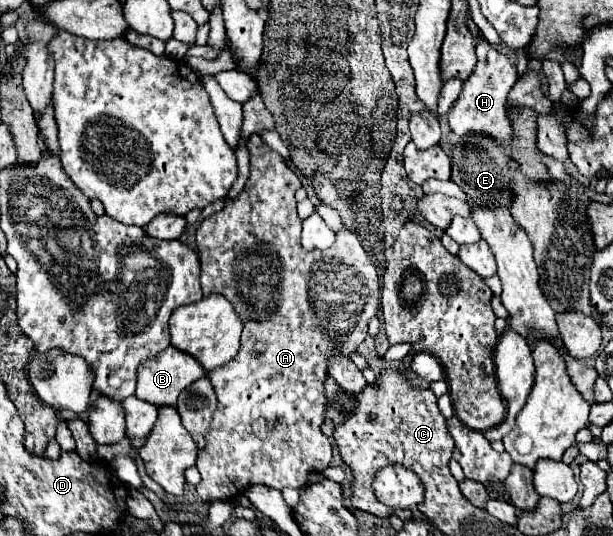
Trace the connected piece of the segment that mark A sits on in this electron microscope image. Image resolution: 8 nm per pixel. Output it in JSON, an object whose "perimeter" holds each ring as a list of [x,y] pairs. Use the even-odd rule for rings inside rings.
{"perimeter":[[[253,133],[249,137],[249,153],[251,153],[251,175],[245,183],[245,189],[237,195],[237,199],[225,199],[225,209],[217,211],[215,215],[211,215],[209,219],[203,219],[199,229],[197,229],[197,253],[199,253],[199,261],[201,261],[201,287],[203,293],[221,293],[225,295],[237,315],[243,321],[243,335],[241,335],[241,349],[237,353],[237,357],[233,357],[229,363],[211,369],[207,373],[207,377],[213,383],[213,389],[217,393],[217,411],[213,415],[211,421],[211,431],[207,433],[207,445],[205,449],[199,451],[197,457],[197,469],[201,473],[201,483],[197,485],[197,493],[201,495],[201,499],[205,499],[205,503],[211,501],[229,501],[231,497],[243,493],[247,487],[251,485],[267,485],[273,489],[285,489],[285,487],[293,487],[293,489],[301,489],[305,487],[305,483],[309,481],[311,473],[319,473],[323,469],[329,467],[331,457],[333,457],[333,447],[331,441],[323,435],[321,425],[325,421],[325,411],[327,411],[327,397],[325,397],[325,379],[329,377],[327,373],[327,361],[333,355],[343,355],[343,357],[351,357],[357,347],[365,341],[367,337],[367,323],[369,319],[373,319],[379,313],[379,295],[381,295],[381,285],[379,285],[379,275],[375,265],[371,263],[369,255],[365,253],[361,241],[351,233],[351,231],[343,228],[343,231],[336,233],[336,240],[333,246],[323,253],[323,251],[307,251],[301,247],[301,219],[297,217],[297,201],[295,201],[295,191],[301,187],[301,179],[299,175],[295,175],[295,171],[291,171],[287,167],[287,163],[283,161],[283,157],[273,151],[271,147],[265,145],[265,141],[259,137],[259,133]]]}

